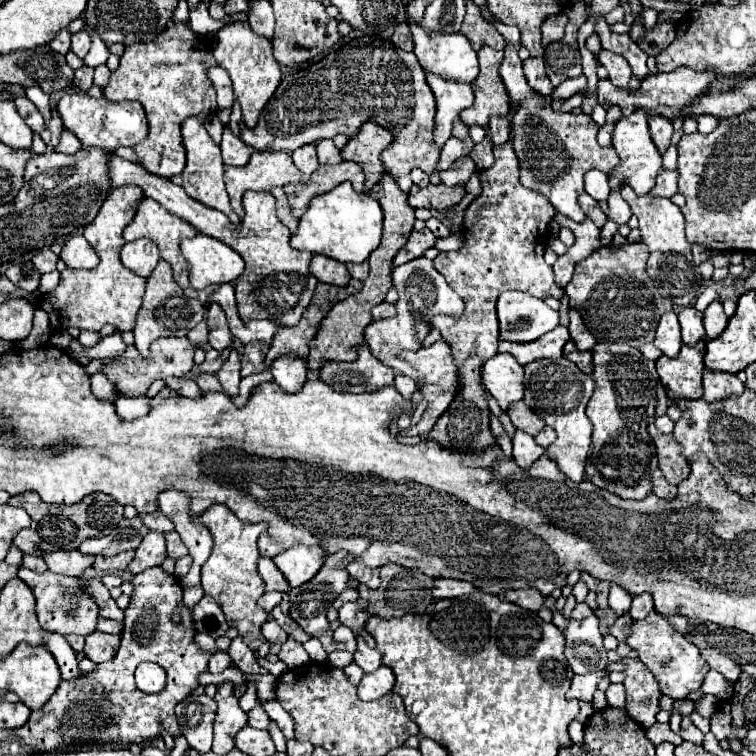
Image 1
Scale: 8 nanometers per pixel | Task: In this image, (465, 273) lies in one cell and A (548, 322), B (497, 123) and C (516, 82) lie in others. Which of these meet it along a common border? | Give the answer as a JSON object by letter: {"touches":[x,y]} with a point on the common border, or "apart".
{"A":{"touches":[498,298]},"B":{"touches":[502,144]},"C":{"touches":[519,174]}}

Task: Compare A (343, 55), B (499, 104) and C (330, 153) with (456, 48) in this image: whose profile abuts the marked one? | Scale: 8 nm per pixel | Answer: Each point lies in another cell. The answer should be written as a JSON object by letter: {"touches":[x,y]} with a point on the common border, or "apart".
{"A":{"touches":[418,61]},"B":{"touches":[478,67]},"C":"apart"}

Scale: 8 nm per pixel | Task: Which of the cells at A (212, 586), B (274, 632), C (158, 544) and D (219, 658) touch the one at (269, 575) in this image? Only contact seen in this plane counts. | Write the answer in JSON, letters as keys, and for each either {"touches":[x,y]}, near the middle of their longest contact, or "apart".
{"A":{"touches":[260,574]},"B":"apart","C":"apart","D":"apart"}

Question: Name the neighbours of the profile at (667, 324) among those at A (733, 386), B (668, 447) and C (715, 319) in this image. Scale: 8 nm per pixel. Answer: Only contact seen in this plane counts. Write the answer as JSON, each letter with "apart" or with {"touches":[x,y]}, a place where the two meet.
{"A":"apart","B":"apart","C":"apart"}

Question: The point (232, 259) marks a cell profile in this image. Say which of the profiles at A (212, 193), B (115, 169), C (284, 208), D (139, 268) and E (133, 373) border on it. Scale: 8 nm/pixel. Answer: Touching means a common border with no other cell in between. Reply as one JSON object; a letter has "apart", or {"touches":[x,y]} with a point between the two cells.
{"A":"apart","B":{"touches":[230,247]},"C":"apart","D":"apart","E":"apart"}

